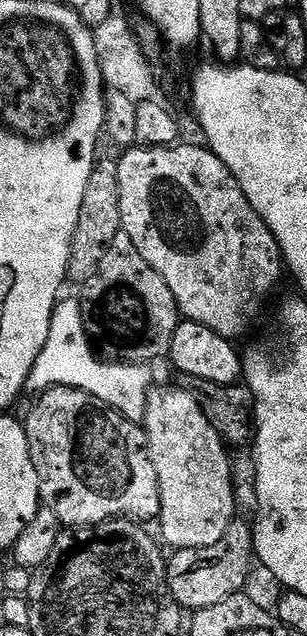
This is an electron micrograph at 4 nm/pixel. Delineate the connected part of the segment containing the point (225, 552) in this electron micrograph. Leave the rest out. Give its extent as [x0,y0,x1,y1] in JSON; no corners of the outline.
[167,519,255,611]

